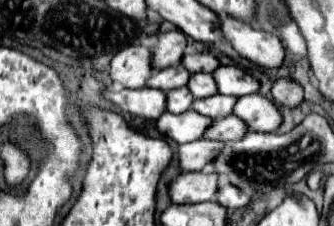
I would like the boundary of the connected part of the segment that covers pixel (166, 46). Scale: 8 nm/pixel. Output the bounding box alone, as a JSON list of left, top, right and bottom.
[151,32,187,70]

